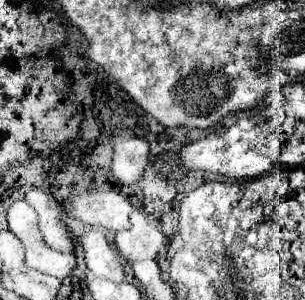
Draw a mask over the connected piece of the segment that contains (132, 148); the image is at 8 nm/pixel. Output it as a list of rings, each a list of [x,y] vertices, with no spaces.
[[[128,138],[114,146],[112,172],[122,184],[134,184],[142,178],[148,164],[148,142],[144,138]]]

